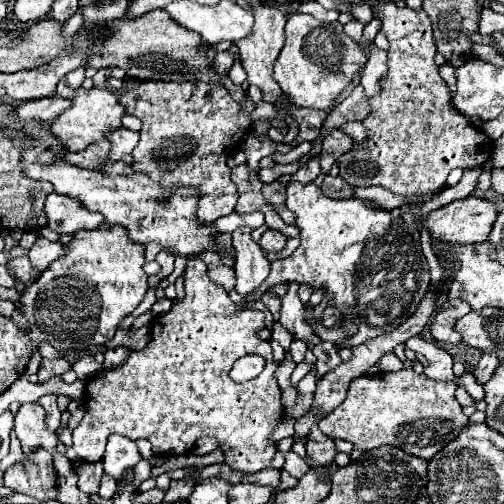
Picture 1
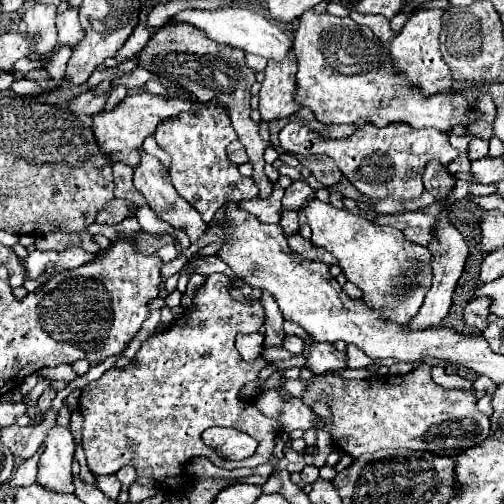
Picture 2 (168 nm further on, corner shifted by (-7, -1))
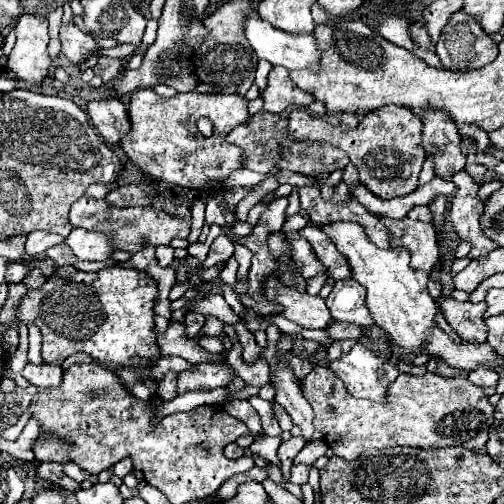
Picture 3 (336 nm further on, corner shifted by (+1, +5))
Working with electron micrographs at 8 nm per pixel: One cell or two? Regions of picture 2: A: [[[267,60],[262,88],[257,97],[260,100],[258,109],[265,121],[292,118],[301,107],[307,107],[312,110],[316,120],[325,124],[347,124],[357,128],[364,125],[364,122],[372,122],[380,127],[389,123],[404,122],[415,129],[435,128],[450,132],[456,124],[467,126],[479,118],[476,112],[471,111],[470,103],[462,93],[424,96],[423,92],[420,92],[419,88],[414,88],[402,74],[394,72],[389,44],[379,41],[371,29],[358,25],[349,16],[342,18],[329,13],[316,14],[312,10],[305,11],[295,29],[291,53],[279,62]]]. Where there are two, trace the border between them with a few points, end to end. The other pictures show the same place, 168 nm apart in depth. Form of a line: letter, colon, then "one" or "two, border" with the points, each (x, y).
A: two, border (291, 53), (297, 62), (293, 98), (301, 106)

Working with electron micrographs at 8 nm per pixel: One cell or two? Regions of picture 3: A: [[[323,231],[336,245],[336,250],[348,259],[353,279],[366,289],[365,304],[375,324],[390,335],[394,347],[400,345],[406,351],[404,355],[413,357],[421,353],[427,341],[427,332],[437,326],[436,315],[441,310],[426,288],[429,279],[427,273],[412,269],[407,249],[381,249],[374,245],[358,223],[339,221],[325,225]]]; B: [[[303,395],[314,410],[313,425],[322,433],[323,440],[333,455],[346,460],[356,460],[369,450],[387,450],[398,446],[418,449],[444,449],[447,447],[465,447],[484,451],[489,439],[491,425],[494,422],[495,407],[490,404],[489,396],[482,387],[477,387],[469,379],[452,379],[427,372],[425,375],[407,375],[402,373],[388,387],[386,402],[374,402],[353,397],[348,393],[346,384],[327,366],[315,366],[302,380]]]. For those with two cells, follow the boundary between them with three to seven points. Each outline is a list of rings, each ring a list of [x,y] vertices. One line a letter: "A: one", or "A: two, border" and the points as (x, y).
A: one
B: one

